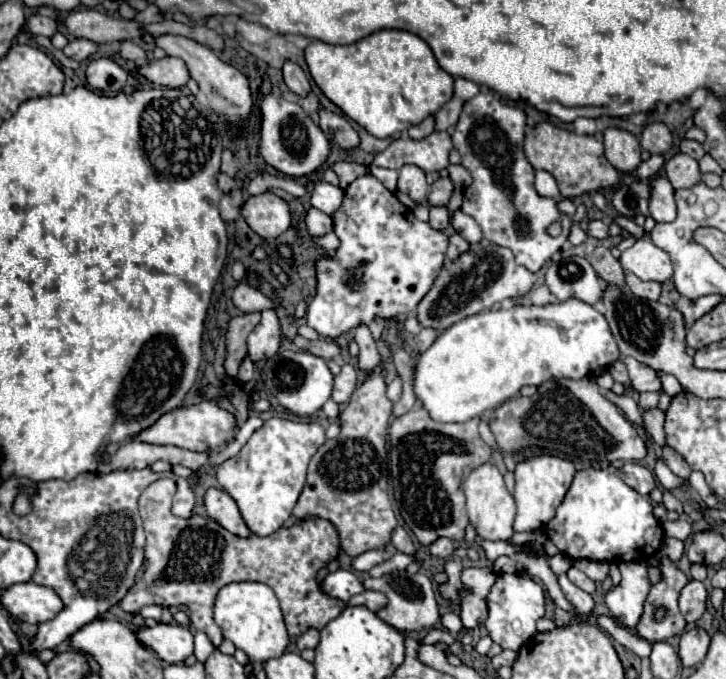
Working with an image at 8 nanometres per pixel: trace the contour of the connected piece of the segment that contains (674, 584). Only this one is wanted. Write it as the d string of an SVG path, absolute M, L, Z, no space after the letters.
M657 552L657 554L651 558L651 562L657 562L657 566L659 566L659 570L661 570L661 580L659 580L655 586L651 586L651 590L649 590L649 594L647 594L645 612L643 612L643 616L641 616L641 622L639 622L639 626L637 626L637 632L639 632L641 638L645 638L645 640L649 640L649 642L661 642L661 640L667 640L667 638L673 638L673 636L681 634L681 632L685 630L685 626L687 626L685 618L681 616L681 610L679 610L677 600L679 600L681 588L685 588L685 584L689 582L689 576L683 574L683 572L675 566L675 562L673 562L669 556L665 556L663 552Z

